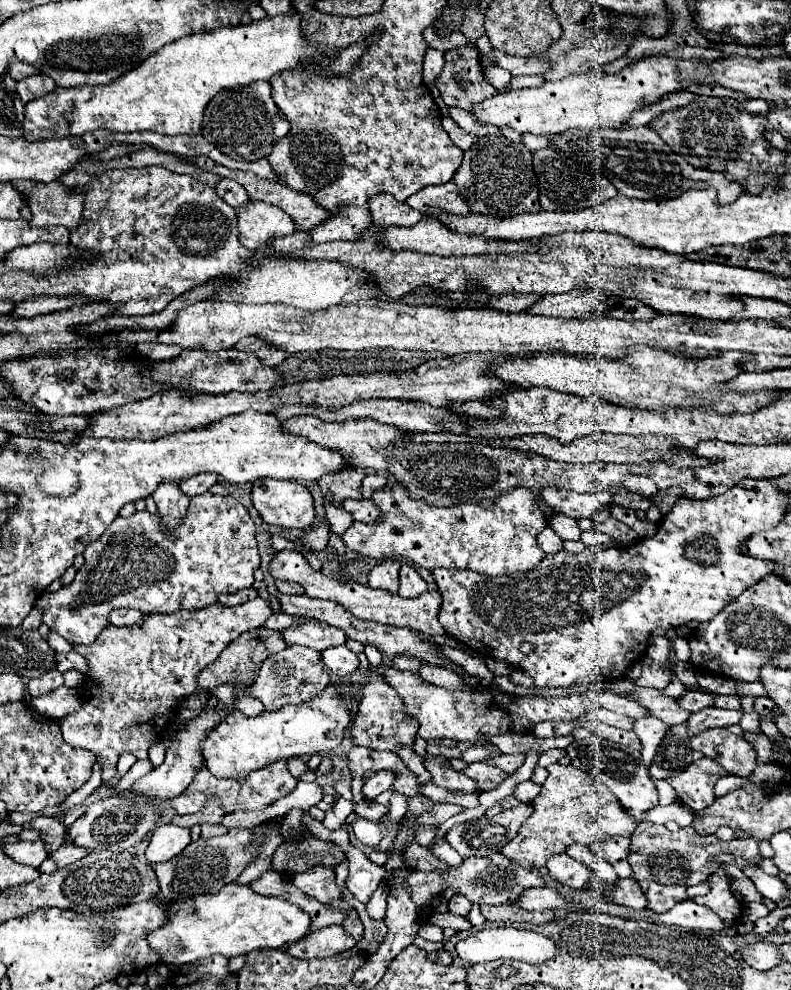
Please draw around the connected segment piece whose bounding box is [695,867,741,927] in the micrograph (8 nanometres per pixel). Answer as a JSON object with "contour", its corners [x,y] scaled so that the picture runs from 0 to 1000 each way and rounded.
{"contour":[[[912,876],[906,882],[901,882],[894,890],[899,896],[896,904],[879,906],[881,914],[891,914],[899,920],[904,920],[919,934],[929,934],[929,930],[937,926],[937,912],[929,908],[929,904],[922,898],[922,886],[917,884],[917,876]]]}

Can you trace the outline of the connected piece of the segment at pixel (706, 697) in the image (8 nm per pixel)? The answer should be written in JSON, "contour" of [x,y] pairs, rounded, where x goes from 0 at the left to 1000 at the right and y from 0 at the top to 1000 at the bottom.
{"contour":[[[871,698],[871,700],[866,700],[863,704],[858,704],[858,706],[856,706],[856,710],[858,710],[863,716],[869,716],[869,718],[879,720],[879,718],[886,718],[886,716],[891,716],[891,714],[901,712],[901,704],[904,704],[901,700]]]}

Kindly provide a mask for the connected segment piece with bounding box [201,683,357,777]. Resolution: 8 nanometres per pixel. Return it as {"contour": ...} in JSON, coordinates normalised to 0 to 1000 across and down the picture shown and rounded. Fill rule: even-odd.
{"contour":[[[426,690],[411,694],[401,704],[381,712],[360,712],[350,718],[332,718],[325,724],[295,718],[284,728],[272,732],[254,751],[259,773],[272,785],[312,785],[317,779],[353,767],[408,763],[431,751],[444,728],[444,712],[449,706],[451,702],[444,696],[444,690]]]}

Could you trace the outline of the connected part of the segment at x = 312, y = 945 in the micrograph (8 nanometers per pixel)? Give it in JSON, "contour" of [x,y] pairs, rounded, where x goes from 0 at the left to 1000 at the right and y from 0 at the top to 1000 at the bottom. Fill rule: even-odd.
{"contour":[[[418,934],[418,936],[411,936],[406,940],[388,944],[383,951],[370,953],[358,961],[375,969],[416,969],[431,961],[446,959],[449,955],[451,951],[444,948],[434,936]]]}

